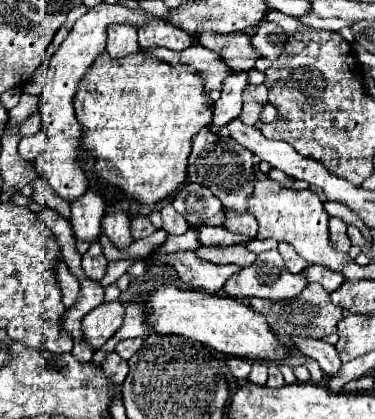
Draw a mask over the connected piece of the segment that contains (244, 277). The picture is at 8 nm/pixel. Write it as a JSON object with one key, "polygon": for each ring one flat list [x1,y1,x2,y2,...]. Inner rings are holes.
{"polygon":[[277,250,261,252,253,266,243,268,237,276,225,282,223,292,231,298,271,298,285,300,301,294,307,280,301,274,291,274]]}

